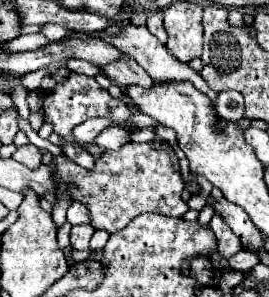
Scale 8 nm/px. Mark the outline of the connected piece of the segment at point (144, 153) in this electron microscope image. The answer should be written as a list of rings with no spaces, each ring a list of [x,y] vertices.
[[[129,142],[125,144],[121,150],[107,150],[101,160],[95,162],[95,170],[85,170],[73,162],[67,160],[67,156],[57,156],[55,158],[57,164],[57,174],[61,176],[61,180],[69,186],[73,200],[85,204],[91,212],[93,218],[93,228],[97,230],[107,230],[109,234],[119,232],[121,228],[125,228],[125,224],[129,224],[129,220],[133,220],[133,216],[145,214],[145,212],[155,212],[155,214],[163,214],[163,216],[173,216],[173,218],[181,218],[189,208],[181,198],[181,192],[185,188],[185,184],[181,184],[181,174],[177,170],[177,162],[175,162],[175,154],[173,148],[169,146],[167,150],[153,150],[149,148],[149,144],[135,144]]]

